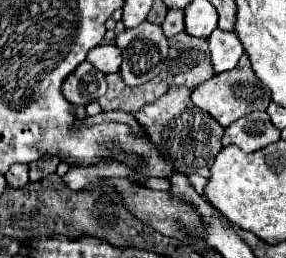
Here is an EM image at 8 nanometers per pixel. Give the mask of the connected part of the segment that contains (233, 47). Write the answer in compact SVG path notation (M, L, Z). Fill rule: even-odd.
M215 28L209 36L209 52L211 52L211 64L217 72L233 70L243 56L243 46L235 32L223 32L221 28Z

